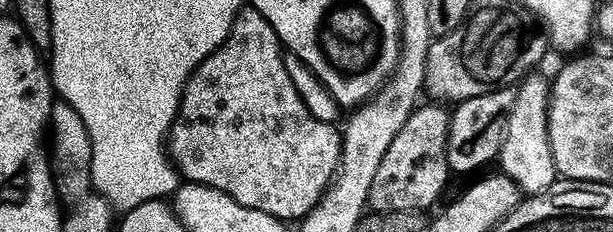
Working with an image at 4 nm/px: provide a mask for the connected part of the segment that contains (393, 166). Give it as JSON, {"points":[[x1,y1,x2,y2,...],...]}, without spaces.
{"points":[[438,103,431,104,417,106,387,148,371,180,367,200,371,210,378,213,426,211,443,191,450,174,447,156,450,124,444,109,446,107]]}

